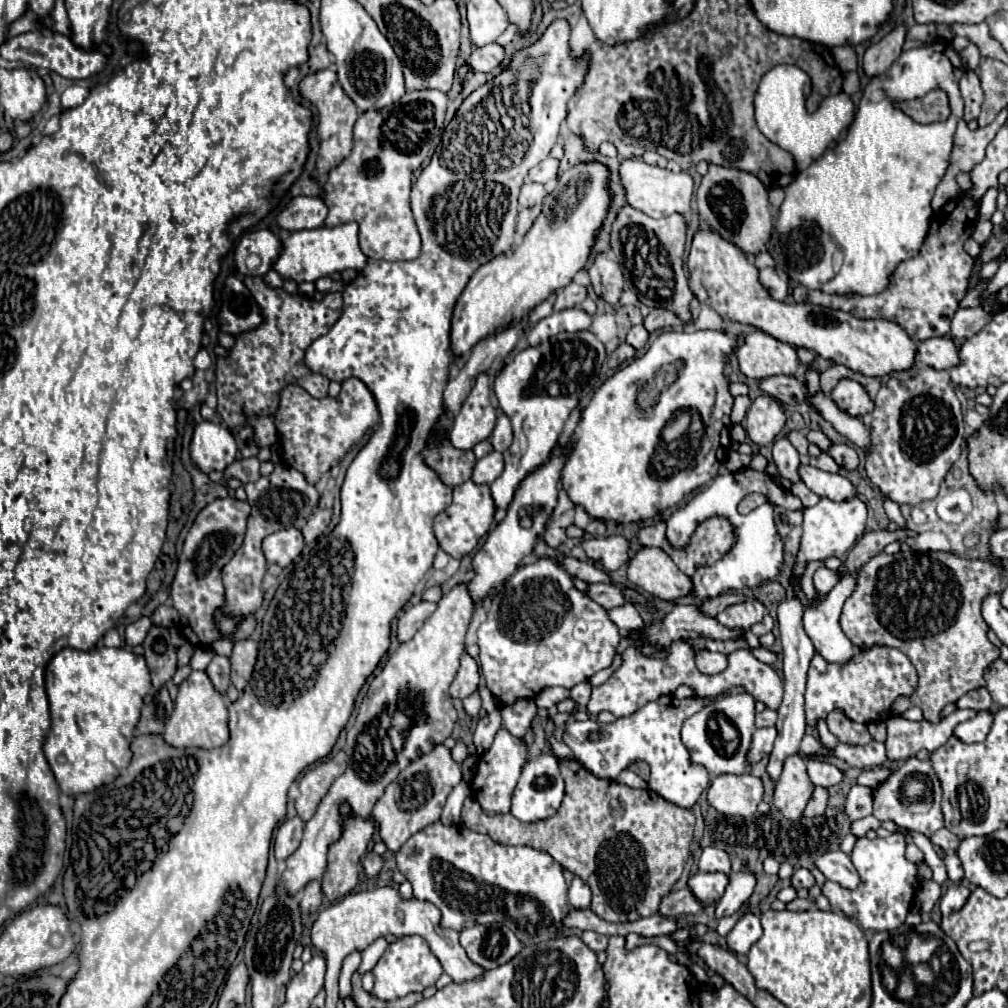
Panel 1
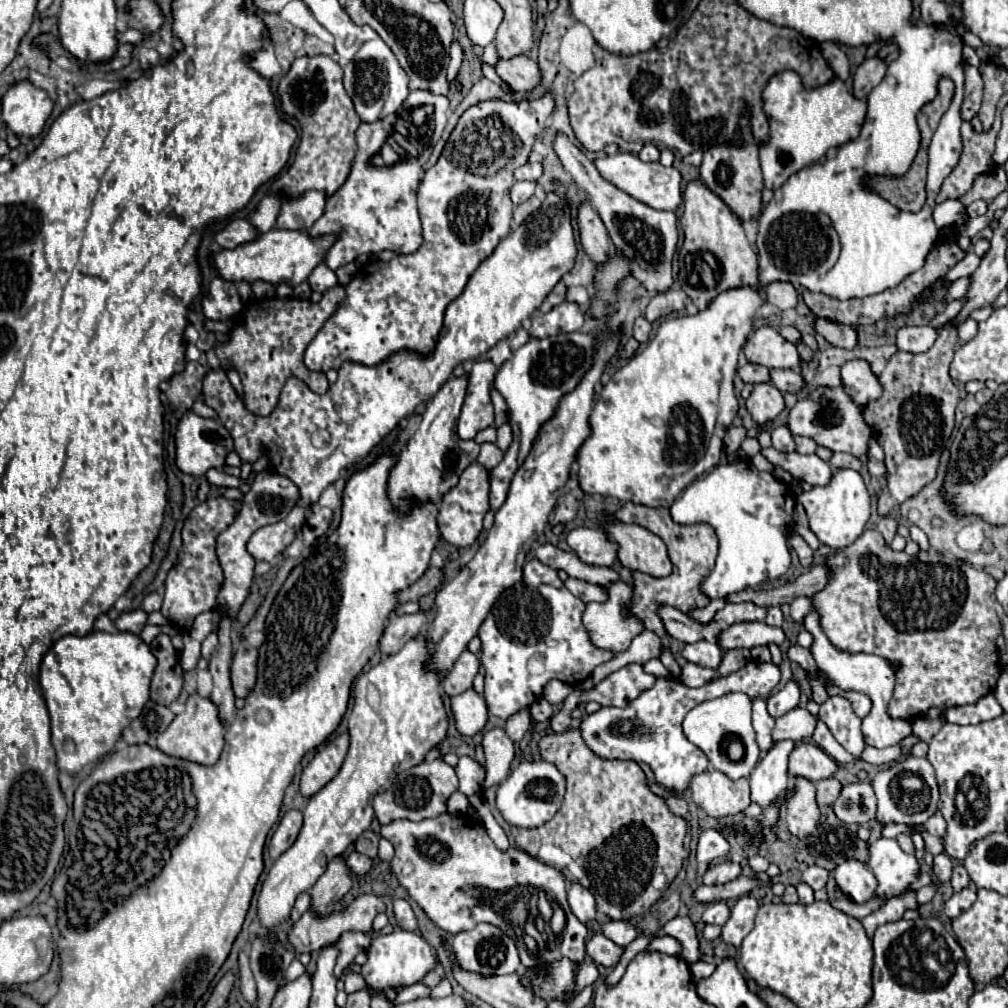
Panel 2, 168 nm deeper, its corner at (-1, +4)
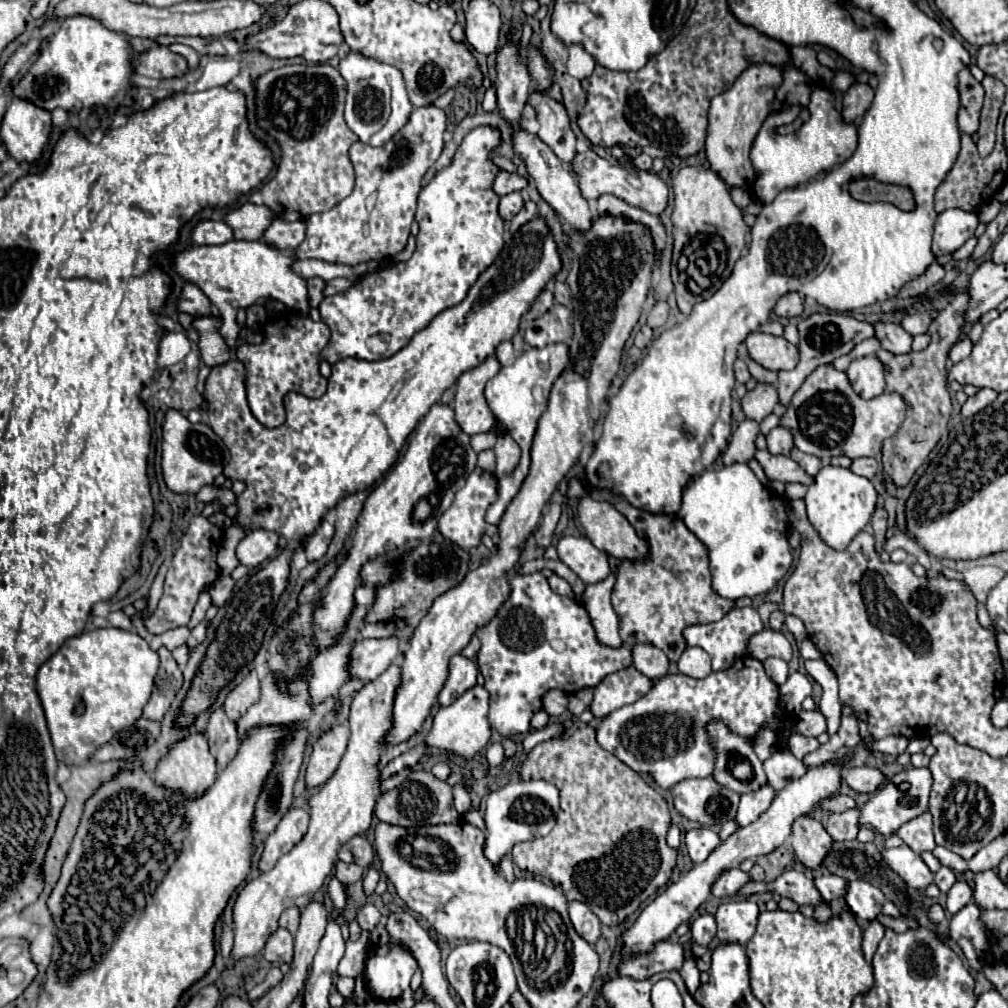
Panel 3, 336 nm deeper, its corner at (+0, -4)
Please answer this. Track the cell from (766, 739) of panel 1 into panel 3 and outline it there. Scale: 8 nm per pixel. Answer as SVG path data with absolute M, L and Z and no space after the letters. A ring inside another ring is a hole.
M818 710L812 712L800 712L796 716L796 724L794 724L796 734L804 734L804 736L820 736L822 732L826 732L826 720Z

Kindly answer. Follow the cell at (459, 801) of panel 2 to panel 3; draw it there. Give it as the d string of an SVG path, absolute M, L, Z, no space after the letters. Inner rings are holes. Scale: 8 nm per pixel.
M454 786L454 806L460 814L464 814L470 808L470 796L464 786Z

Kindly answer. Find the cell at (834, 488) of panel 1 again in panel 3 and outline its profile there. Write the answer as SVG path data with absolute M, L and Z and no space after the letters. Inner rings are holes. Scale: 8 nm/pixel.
M758 450L754 456L760 466L764 468L766 476L770 480L780 480L784 484L788 482L800 482L804 486L810 486L814 482L814 476L804 472L792 458L788 456L770 456L768 450Z

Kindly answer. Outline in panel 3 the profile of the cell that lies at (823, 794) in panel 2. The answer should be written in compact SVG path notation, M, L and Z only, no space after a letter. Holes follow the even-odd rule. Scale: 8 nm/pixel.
M834 794L832 798L824 798L824 802L820 802L820 808L828 810L828 812L844 812L854 806L856 806L856 802L844 794Z

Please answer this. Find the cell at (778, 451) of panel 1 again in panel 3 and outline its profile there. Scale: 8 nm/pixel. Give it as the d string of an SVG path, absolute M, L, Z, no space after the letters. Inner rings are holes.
M776 426L776 428L766 436L766 442L768 442L768 452L770 452L770 454L788 456L790 450L794 448L794 440L792 440L790 430L788 430L788 428L782 428L782 426Z

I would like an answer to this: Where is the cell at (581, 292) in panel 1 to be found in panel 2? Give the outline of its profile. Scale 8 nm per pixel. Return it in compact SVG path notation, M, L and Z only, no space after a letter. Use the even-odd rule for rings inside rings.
M559 282L559 284L547 294L547 298L545 298L543 304L539 306L539 310L541 310L541 312L549 312L553 306L561 304L561 302L565 300L565 290L567 290L567 286L565 286L563 282Z

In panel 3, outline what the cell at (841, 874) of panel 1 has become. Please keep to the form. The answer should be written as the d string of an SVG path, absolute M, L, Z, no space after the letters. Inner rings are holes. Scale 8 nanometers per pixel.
M852 880L848 882L848 890L846 890L846 904L850 906L850 910L862 918L862 920L874 920L880 912L882 906L886 902L884 894L872 886L866 880Z

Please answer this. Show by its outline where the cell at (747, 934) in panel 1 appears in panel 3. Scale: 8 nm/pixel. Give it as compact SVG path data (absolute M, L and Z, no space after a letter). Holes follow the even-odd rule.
M734 900L722 904L714 914L718 922L718 940L720 942L740 942L746 944L756 930L758 906L752 900Z

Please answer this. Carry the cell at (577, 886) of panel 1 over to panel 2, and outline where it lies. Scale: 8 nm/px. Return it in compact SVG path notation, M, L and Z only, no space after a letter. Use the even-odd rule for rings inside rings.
M571 884L571 888L569 888L569 906L571 906L571 912L583 924L595 920L595 898L581 884Z

